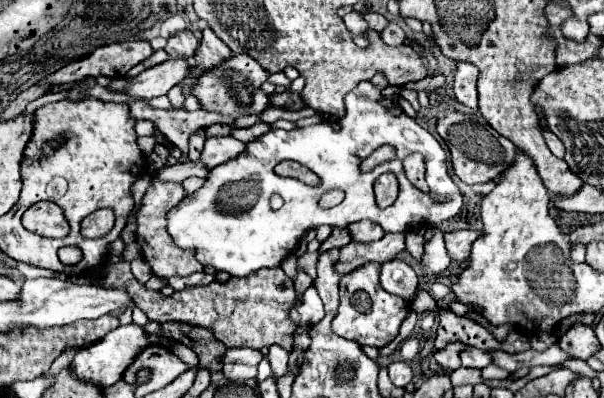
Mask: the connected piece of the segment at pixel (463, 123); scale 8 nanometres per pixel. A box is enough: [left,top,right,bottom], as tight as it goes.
[436,108,518,184]

